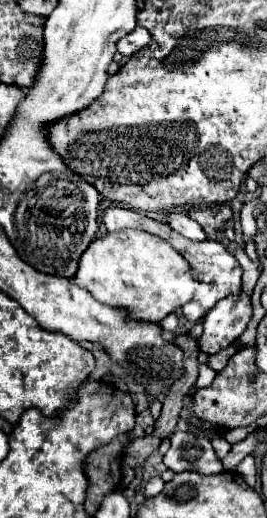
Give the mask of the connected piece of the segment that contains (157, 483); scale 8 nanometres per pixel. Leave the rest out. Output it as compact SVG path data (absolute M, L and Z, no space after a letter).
M153 475L151 479L149 479L149 483L145 485L145 497L153 497L153 495L159 495L161 491L163 491L163 479L159 477L159 475Z

